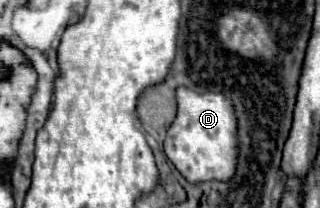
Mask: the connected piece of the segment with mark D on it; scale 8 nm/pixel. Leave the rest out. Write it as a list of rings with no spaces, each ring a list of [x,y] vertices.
[[[178,88],[178,116],[168,128],[164,154],[176,170],[192,184],[206,180],[228,180],[234,176],[238,146],[236,146],[236,116],[224,94],[198,94],[188,88]]]

